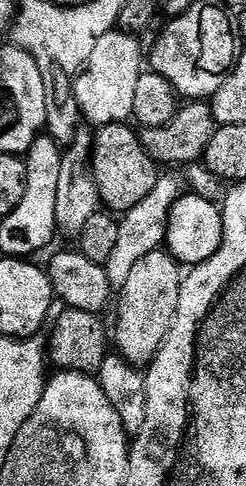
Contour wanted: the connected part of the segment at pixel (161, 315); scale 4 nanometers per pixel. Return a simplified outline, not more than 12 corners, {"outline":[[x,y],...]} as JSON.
{"outline":[[161,249],[130,266],[112,346],[152,363],[173,323],[183,271]]}

